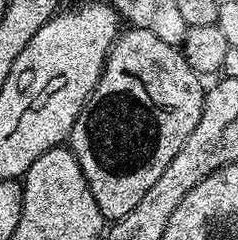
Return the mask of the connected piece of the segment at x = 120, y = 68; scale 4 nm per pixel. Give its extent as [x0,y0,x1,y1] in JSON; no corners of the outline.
[69,28,205,219]

